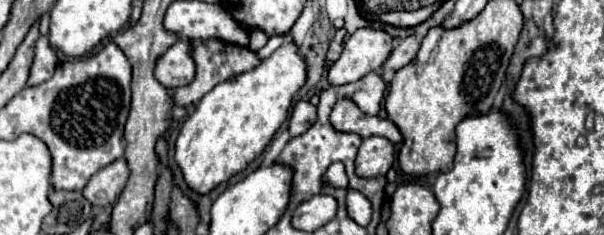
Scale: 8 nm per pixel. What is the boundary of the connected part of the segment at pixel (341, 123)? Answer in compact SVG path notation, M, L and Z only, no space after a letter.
M341 99L333 107L329 121L331 121L335 131L357 133L361 139L371 137L371 135L379 135L379 137L389 139L391 143L401 143L403 141L399 129L393 125L393 121L369 117L349 99Z

